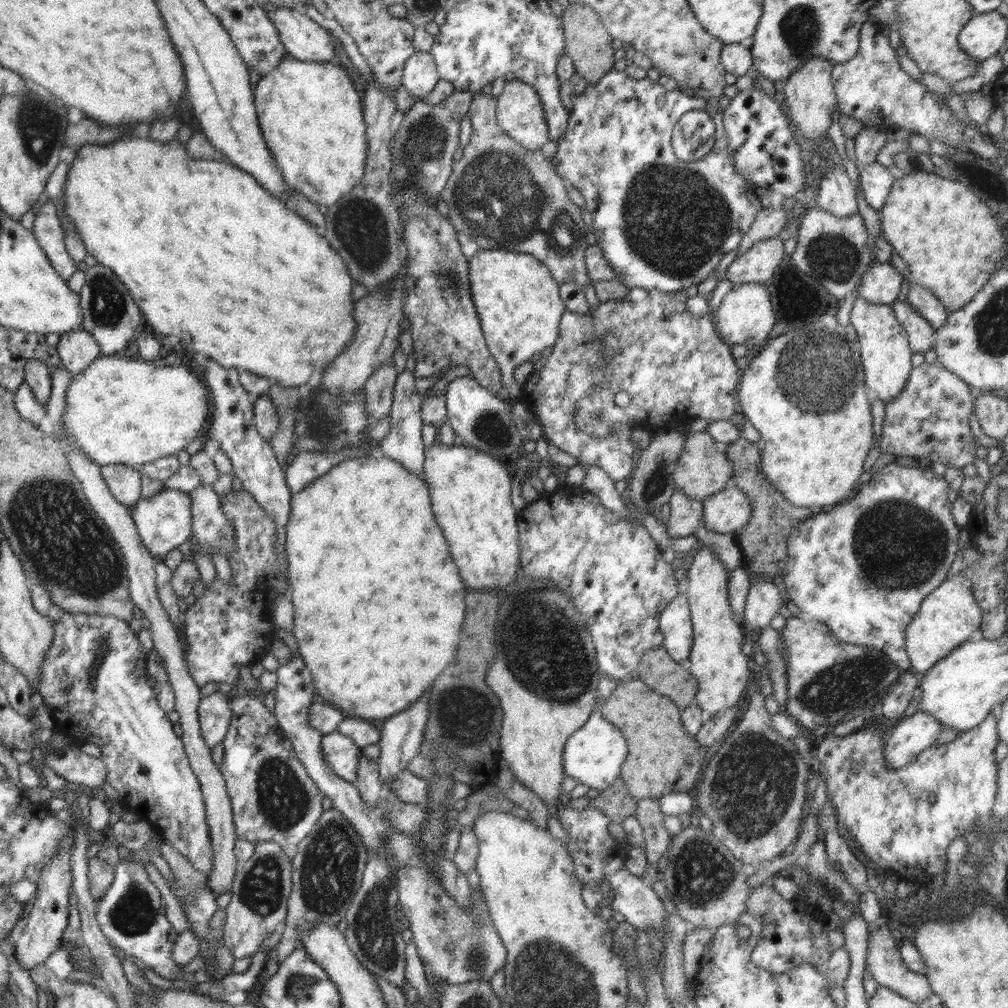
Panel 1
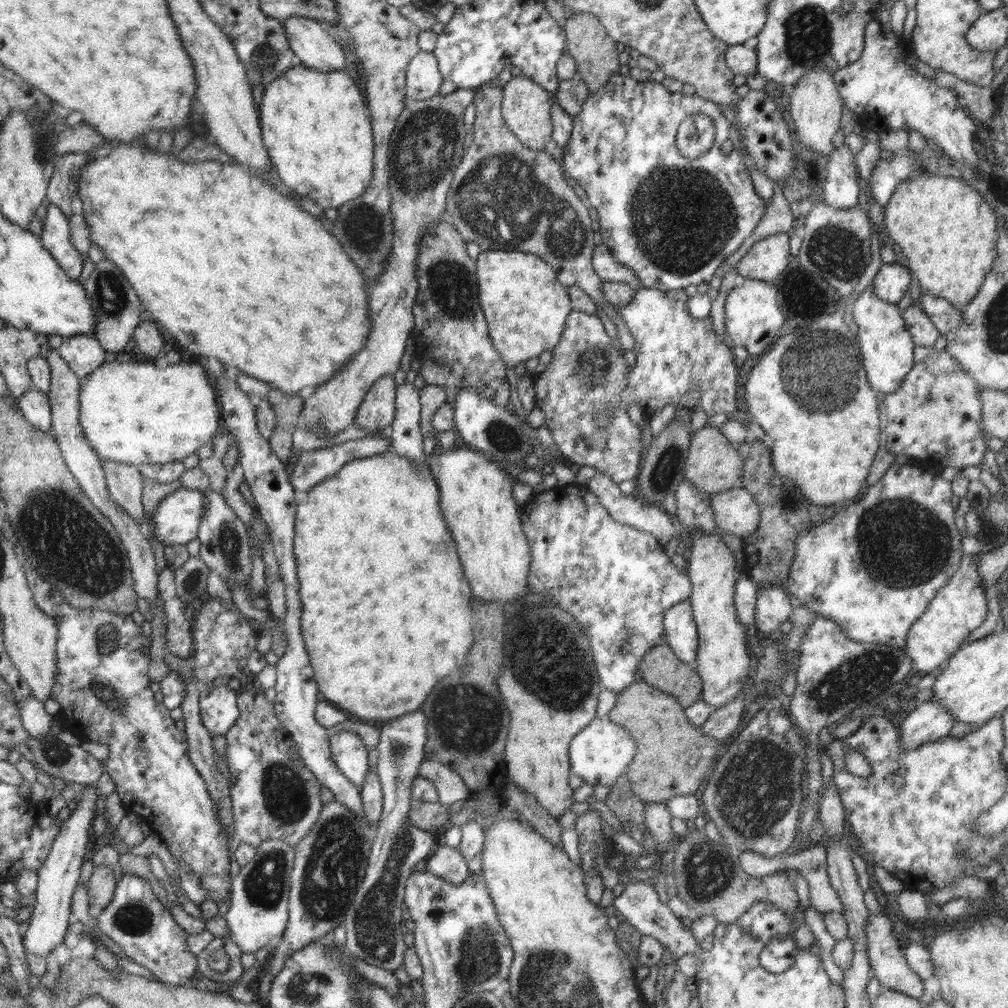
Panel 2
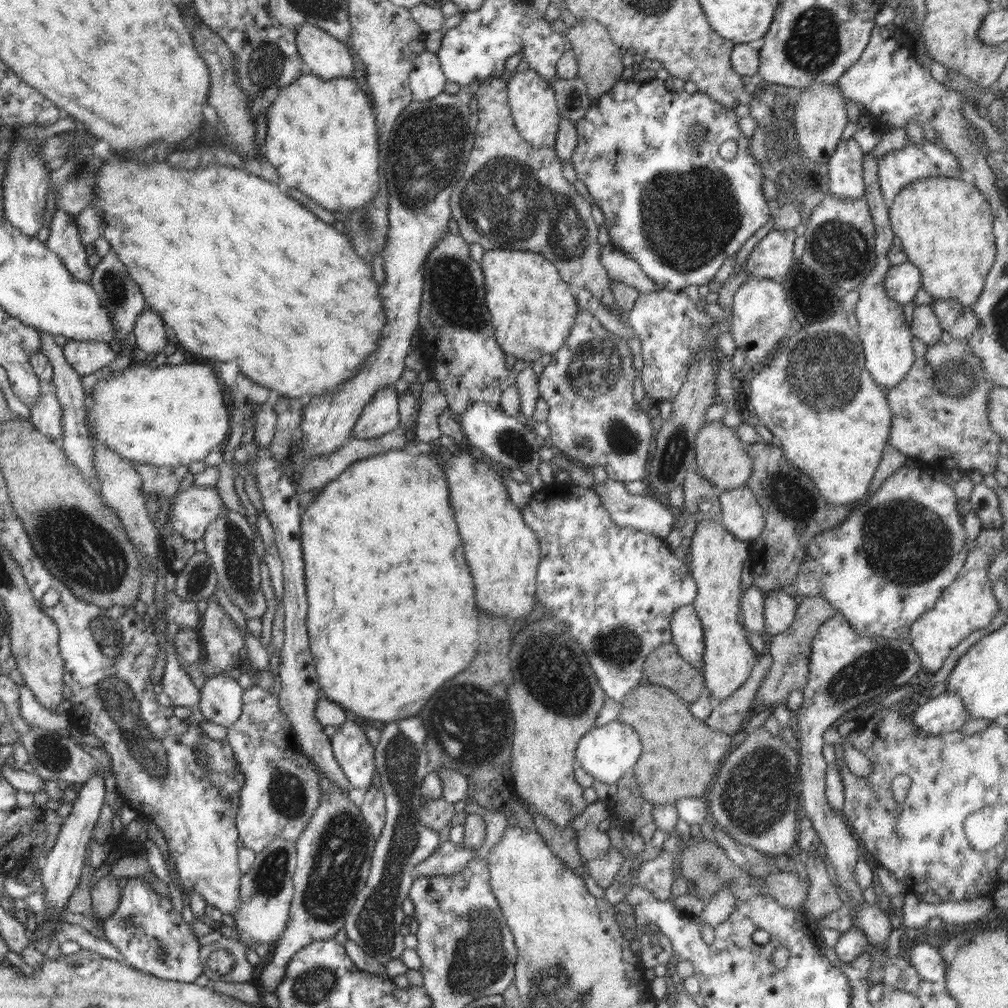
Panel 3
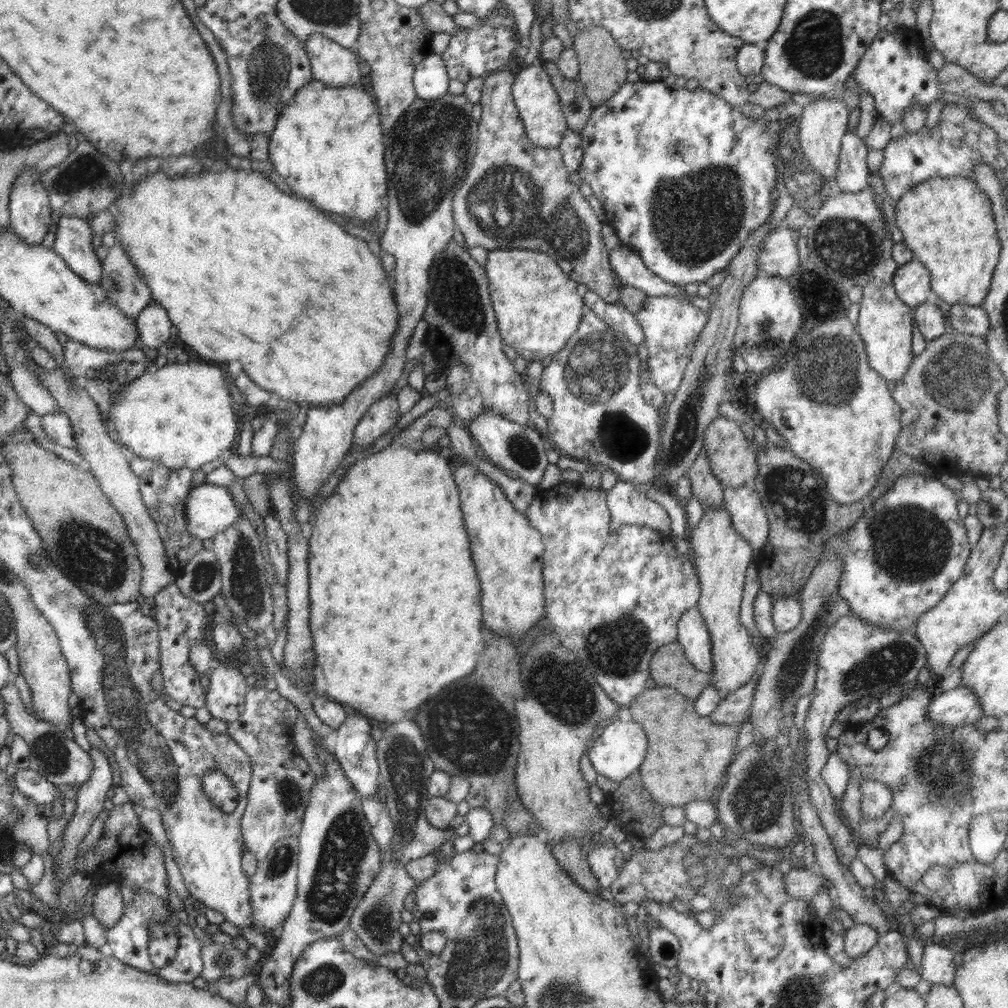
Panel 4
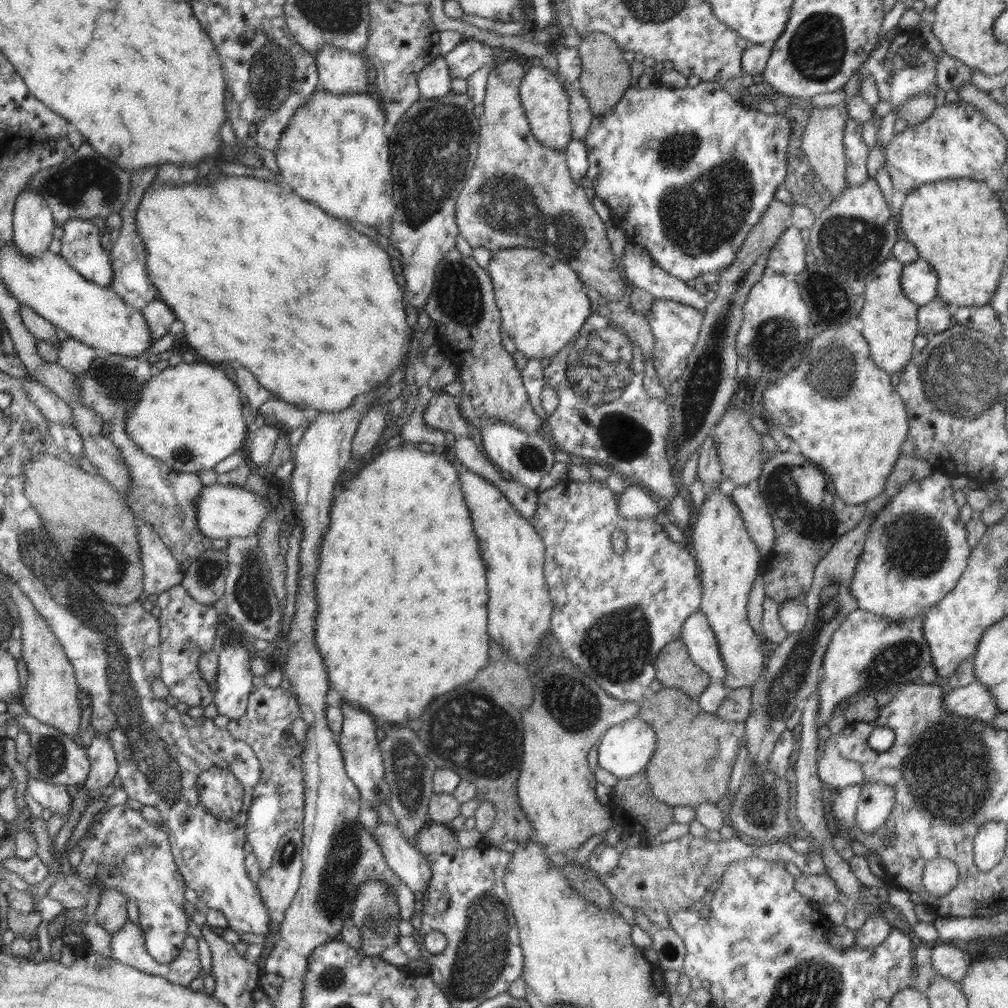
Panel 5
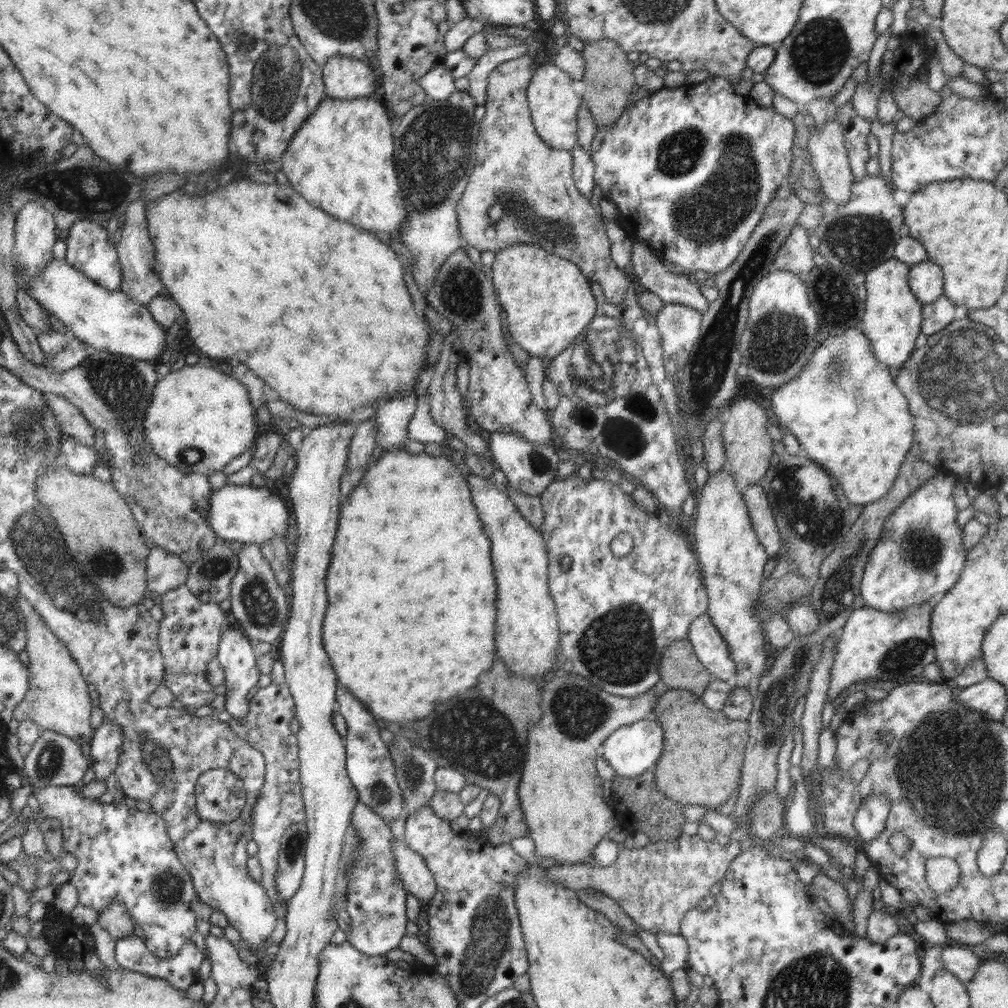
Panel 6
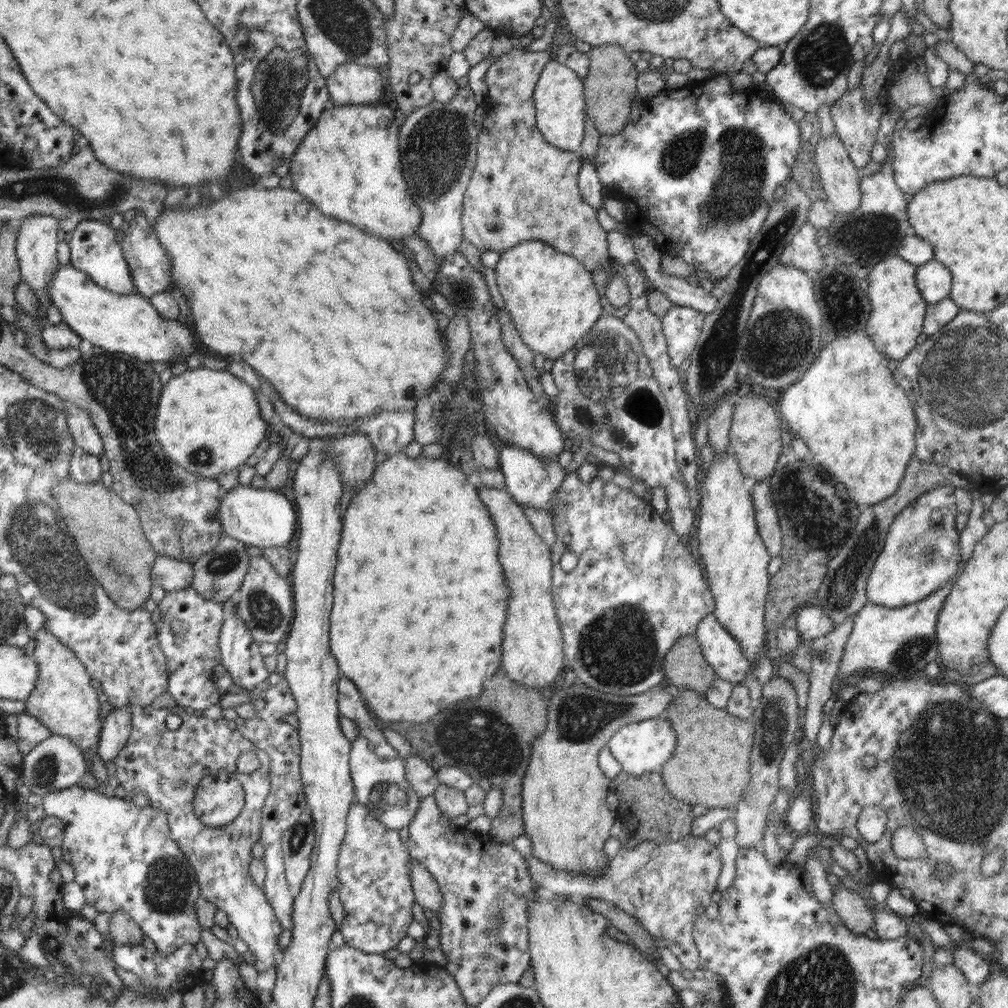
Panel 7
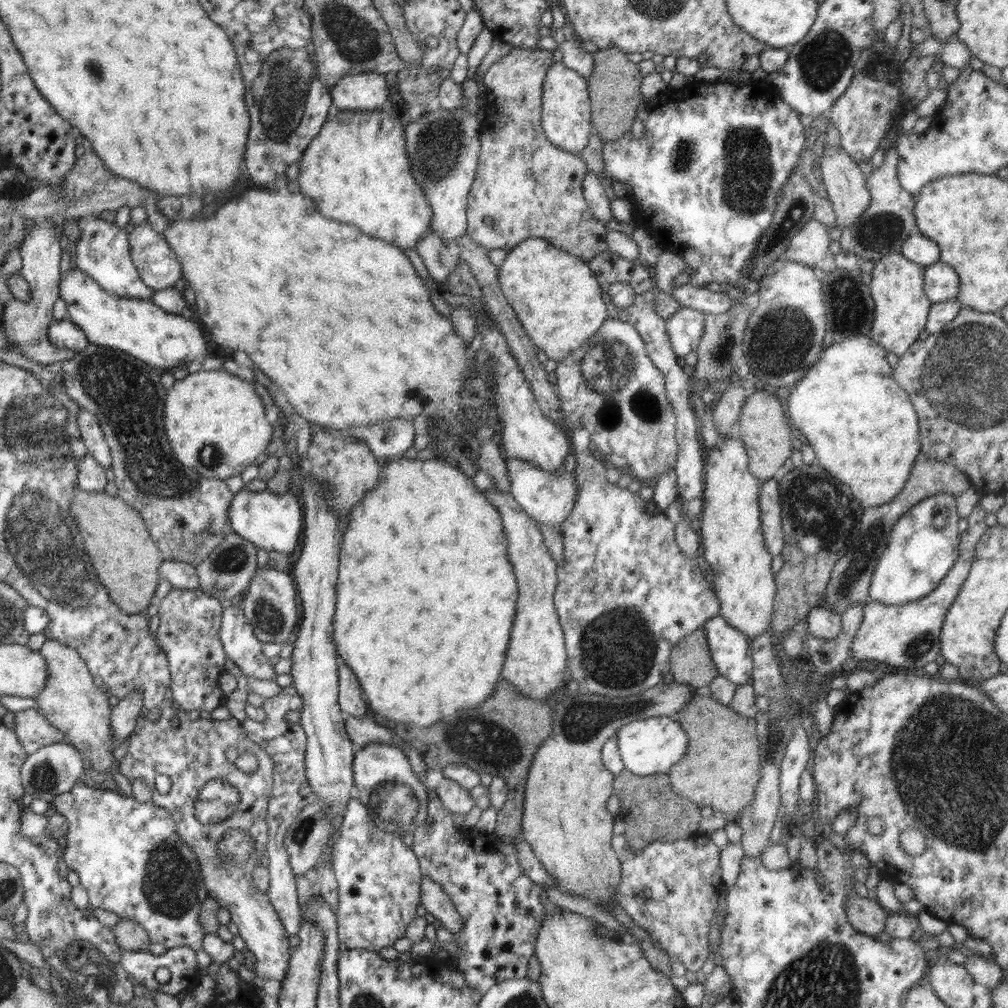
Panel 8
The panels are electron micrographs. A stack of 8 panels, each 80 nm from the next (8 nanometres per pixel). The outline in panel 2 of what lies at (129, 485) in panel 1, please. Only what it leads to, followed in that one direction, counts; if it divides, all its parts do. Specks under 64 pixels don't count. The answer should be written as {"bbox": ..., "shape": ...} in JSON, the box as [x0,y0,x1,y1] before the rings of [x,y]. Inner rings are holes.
{"bbox":[103,460,146,526],"shape":[[[104,460],[103,471],[112,500],[140,526],[144,526],[146,519],[142,505],[145,481],[143,474],[135,465],[114,460]]]}

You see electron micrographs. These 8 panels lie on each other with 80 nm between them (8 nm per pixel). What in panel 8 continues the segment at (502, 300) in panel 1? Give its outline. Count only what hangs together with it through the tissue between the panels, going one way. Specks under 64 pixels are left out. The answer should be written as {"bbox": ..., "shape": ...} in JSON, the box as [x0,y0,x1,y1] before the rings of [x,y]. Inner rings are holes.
{"bbox":[499,238,608,363],"shape":[[[541,238],[523,240],[508,251],[507,258],[499,266],[500,288],[535,349],[544,350],[546,356],[557,363],[572,351],[583,351],[608,320],[607,307],[593,270],[577,256],[572,256]]]}

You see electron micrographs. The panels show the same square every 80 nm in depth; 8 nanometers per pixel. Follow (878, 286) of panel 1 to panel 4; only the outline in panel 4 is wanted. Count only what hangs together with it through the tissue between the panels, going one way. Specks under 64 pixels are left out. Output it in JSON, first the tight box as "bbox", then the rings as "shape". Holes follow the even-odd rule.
{"bbox":[892,260,934,309],"shape":[[[912,260],[898,265],[892,277],[892,284],[898,298],[912,309],[929,302],[934,295],[928,269],[918,261]]]}

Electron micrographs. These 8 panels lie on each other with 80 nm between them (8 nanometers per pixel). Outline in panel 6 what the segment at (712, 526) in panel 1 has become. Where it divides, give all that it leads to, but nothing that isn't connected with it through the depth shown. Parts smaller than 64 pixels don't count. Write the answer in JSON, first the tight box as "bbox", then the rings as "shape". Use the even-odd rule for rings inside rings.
{"bbox":[741,484,781,557],"shape":[[[752,484],[741,493],[758,540],[769,557],[776,556],[781,547],[780,533],[763,487]]]}

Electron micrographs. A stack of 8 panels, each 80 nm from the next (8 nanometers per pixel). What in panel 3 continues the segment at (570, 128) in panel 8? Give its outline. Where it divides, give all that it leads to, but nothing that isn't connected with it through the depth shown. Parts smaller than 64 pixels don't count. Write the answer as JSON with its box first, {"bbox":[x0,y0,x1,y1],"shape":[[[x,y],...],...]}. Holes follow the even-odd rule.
{"bbox":[506,69,560,148],"shape":[[[527,69],[506,78],[508,107],[516,130],[534,148],[554,148],[560,122],[554,89],[535,70]]]}

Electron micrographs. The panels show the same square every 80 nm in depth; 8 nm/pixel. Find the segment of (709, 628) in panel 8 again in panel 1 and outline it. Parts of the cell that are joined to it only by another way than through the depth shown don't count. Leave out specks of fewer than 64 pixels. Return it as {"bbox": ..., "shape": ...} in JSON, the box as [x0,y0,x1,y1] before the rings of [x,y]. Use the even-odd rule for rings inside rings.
{"bbox":[659,593,693,664],"shape":[[[680,593],[659,614],[659,630],[663,634],[663,647],[681,664],[687,664],[693,643],[691,612],[685,593]]]}

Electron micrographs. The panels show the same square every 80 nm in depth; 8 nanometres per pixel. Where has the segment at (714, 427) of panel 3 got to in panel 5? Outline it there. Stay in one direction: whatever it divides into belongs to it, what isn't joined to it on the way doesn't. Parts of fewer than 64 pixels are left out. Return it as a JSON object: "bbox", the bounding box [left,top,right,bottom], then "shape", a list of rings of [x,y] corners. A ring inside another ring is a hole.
{"bbox":[712,402,763,487],"shape":[[[735,402],[735,406],[729,407],[721,416],[712,430],[712,435],[723,476],[739,487],[747,485],[750,480],[759,480],[763,461],[761,434],[750,425],[748,421],[750,414],[744,413],[742,409],[736,409],[736,405],[739,405],[739,402]]]}

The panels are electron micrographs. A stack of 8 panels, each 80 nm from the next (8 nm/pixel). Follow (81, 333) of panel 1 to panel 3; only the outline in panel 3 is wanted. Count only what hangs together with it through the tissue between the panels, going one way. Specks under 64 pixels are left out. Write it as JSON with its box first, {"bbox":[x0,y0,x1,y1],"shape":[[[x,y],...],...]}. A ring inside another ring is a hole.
{"bbox":[63,339,117,378],"shape":[[[70,339],[63,345],[63,354],[69,366],[81,378],[108,366],[117,357],[117,353],[104,342],[82,342]]]}

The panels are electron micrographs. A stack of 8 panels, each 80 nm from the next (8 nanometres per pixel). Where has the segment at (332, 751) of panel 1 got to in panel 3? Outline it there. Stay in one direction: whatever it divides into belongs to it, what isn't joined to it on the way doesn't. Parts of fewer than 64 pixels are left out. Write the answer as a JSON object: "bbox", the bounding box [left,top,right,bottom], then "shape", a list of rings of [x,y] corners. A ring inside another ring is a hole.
{"bbox":[331,720,376,792],"shape":[[[347,720],[337,727],[331,738],[331,747],[351,786],[368,792],[376,770],[375,747],[370,745],[363,727]]]}

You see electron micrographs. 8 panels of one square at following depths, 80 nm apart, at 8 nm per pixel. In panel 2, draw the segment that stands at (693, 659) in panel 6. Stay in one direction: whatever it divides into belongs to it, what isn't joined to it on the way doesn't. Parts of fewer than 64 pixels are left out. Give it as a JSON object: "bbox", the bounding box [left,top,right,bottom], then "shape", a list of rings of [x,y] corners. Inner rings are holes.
{"bbox":[638,644,701,709],"shape":[[[668,644],[649,650],[638,673],[645,683],[674,696],[684,709],[701,696],[700,675],[690,665],[680,662]]]}

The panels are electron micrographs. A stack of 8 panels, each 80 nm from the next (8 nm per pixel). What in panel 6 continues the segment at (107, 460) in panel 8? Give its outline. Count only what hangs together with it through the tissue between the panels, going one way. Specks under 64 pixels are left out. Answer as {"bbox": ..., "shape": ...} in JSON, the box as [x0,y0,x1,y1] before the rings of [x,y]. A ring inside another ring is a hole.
{"bbox":[43,393,95,449],"shape":[[[44,393],[43,399],[53,410],[62,433],[69,434],[76,442],[94,449],[95,429],[81,413],[81,410],[78,410],[68,399],[57,394]]]}

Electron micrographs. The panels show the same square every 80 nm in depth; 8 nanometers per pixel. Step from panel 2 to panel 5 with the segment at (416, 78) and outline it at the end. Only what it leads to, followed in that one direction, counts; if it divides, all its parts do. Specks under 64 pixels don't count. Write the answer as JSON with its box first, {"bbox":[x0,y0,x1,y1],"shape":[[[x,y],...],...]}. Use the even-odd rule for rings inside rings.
{"bbox":[418,55,451,98],"shape":[[[438,55],[418,73],[419,93],[424,98],[446,96],[450,89],[451,76],[443,55]]]}

